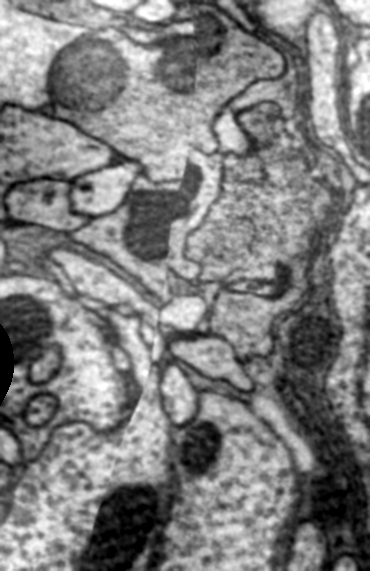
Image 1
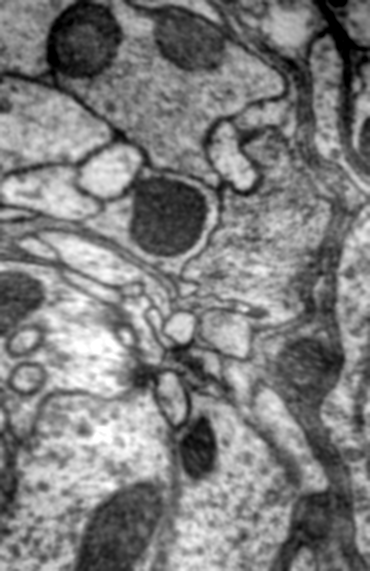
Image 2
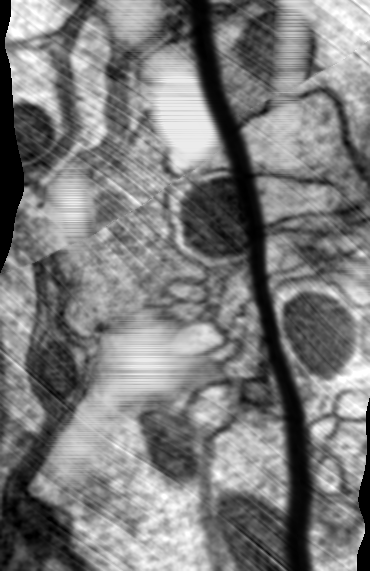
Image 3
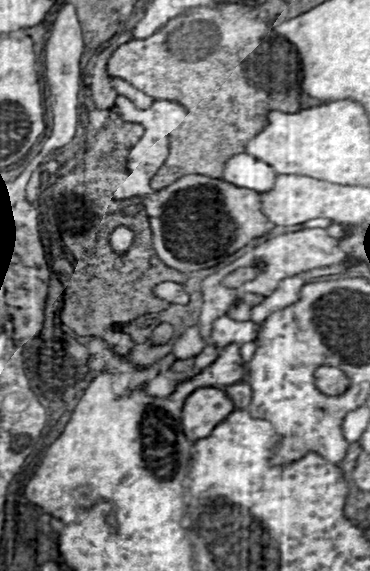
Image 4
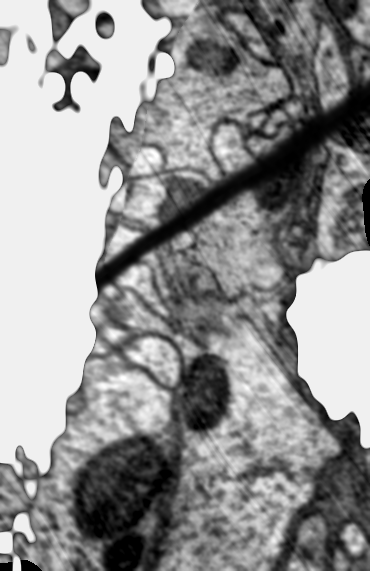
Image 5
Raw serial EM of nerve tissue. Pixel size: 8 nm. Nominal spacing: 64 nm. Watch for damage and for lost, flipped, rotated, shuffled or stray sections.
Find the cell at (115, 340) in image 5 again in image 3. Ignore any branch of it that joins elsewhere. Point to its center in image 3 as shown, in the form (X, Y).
(255, 391)

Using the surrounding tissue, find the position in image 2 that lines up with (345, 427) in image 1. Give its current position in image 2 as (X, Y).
(340, 449)

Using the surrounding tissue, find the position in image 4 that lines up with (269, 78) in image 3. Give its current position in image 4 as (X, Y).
(264, 99)

